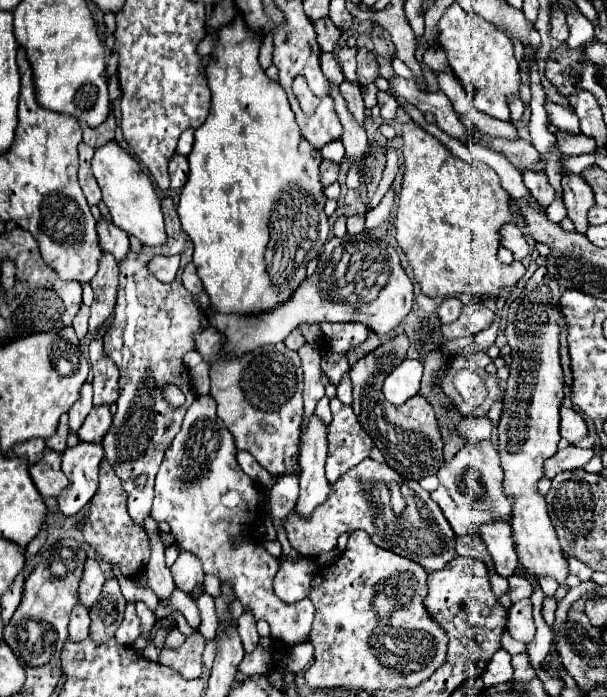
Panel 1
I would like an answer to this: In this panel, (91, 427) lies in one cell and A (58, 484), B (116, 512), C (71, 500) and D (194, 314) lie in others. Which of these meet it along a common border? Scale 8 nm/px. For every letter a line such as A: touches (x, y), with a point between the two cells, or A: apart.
A: apart
B: apart
C: touches (89, 442)
D: touches (109, 430)

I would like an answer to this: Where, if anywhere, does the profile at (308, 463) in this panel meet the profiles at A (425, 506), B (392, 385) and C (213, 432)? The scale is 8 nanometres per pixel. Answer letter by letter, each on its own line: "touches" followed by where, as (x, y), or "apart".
A: touches (315, 508)
B: apart
C: apart

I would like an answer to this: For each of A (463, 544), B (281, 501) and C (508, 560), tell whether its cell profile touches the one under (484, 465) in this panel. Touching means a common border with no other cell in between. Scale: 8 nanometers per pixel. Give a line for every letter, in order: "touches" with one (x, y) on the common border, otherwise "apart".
A: touches (469, 534)
B: apart
C: touches (491, 522)

